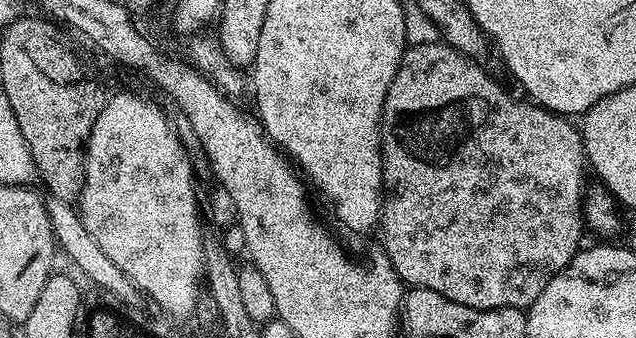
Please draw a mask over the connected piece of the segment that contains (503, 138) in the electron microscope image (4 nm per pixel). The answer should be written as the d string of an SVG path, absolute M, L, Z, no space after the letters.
M441 41L407 46L382 110L382 181L386 196L382 200L380 232L382 231L382 243L386 246L383 247L384 254L389 257L403 284L432 289L440 293L440 297L456 301L456 305L468 305L481 311L501 307L529 309L536 297L540 297L544 285L548 285L548 281L552 281L556 273L563 271L580 250L578 242L582 239L584 196L588 191L586 149L581 130L575 124L573 127L570 124L573 122L567 116L550 111L547 107L540 107L525 98L513 99L482 66L481 62L469 59Z

